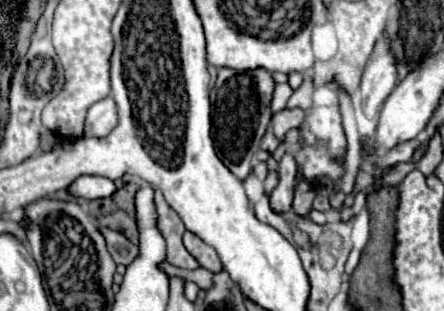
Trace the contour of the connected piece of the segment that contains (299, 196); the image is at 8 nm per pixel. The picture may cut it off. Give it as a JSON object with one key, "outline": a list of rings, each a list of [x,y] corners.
{"outline":[[[298,182],[296,192],[294,192],[294,212],[302,218],[308,218],[310,210],[312,210],[312,200],[314,200],[314,188],[310,186],[310,182]]]}

